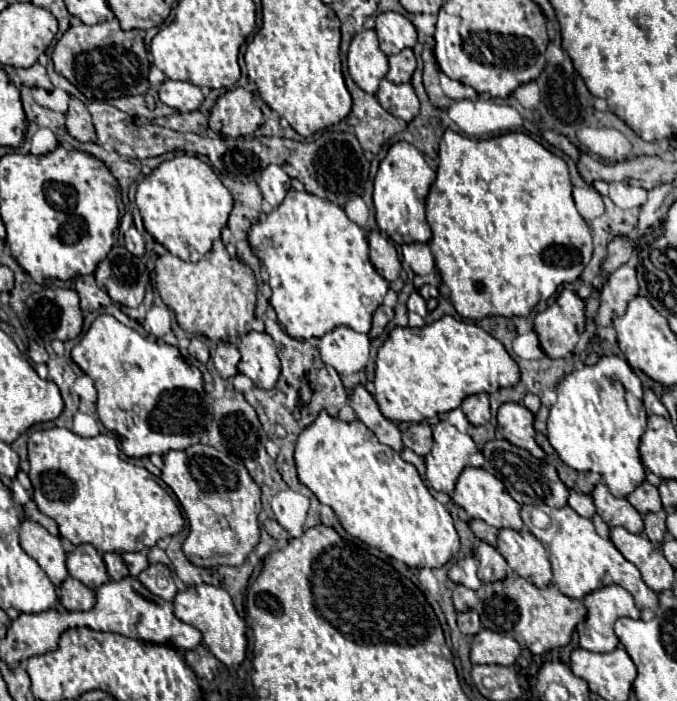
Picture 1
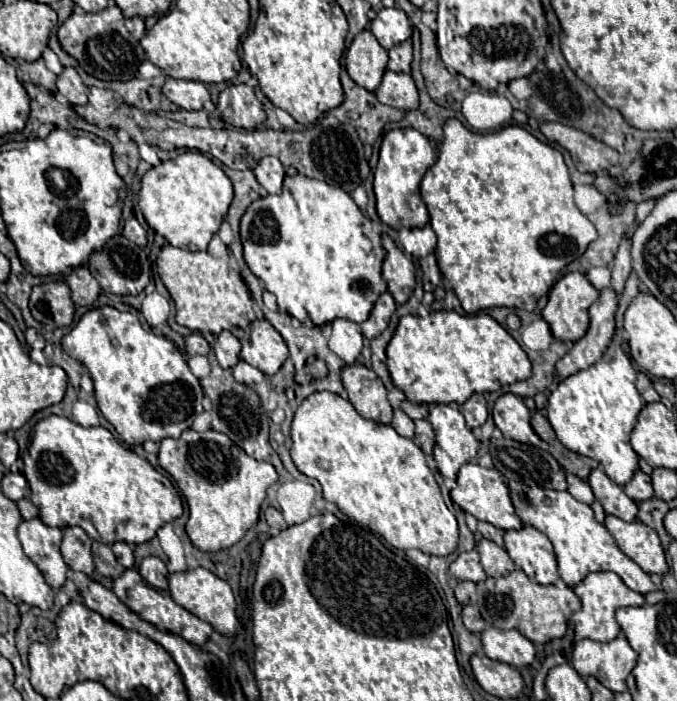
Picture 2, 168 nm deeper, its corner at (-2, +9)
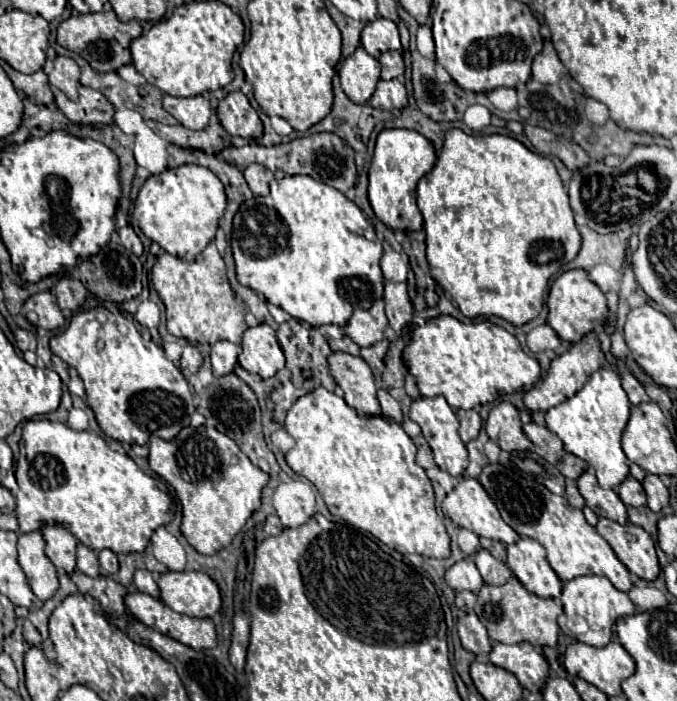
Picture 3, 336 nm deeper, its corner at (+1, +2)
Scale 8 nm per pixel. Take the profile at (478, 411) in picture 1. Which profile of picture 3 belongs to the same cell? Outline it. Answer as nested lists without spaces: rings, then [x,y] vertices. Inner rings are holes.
[[[458,409],[456,415],[458,415],[458,419],[460,419],[460,429],[458,429],[460,439],[462,439],[464,443],[476,439],[476,437],[478,437],[478,431],[480,431],[480,427],[482,427],[480,415],[478,415],[474,409],[470,409],[470,411]]]

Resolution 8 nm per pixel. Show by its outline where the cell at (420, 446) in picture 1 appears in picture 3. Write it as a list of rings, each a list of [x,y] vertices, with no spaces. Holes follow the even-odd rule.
[[[418,433],[418,435],[412,435],[412,441],[414,441],[414,443],[416,443],[416,447],[418,447],[418,453],[416,453],[416,463],[418,463],[422,469],[430,469],[430,467],[434,467],[432,449],[428,447],[426,439]]]

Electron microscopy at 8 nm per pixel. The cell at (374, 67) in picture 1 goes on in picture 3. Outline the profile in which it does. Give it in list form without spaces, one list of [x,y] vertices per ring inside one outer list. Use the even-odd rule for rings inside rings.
[[[358,47],[354,55],[344,59],[338,75],[342,91],[348,95],[348,99],[364,105],[368,103],[376,89],[376,83],[380,81],[380,63],[370,57],[364,47]]]

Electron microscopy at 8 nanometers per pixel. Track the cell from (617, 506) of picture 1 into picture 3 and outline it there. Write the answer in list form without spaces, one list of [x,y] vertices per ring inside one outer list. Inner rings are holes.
[[[584,471],[584,475],[580,475],[580,479],[576,479],[578,491],[584,497],[586,505],[598,515],[598,517],[606,517],[612,519],[620,525],[628,523],[628,515],[626,515],[626,507],[620,501],[620,497],[612,491],[612,489],[602,489],[596,481],[594,471]]]

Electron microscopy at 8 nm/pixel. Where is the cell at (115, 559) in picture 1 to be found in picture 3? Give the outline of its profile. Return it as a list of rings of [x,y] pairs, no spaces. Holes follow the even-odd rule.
[[[78,543],[78,547],[76,547],[76,569],[82,571],[88,577],[98,577],[100,575],[100,565],[98,565],[96,551]]]

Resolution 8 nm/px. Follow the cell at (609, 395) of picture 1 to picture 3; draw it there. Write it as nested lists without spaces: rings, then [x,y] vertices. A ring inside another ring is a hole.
[[[598,369],[584,387],[568,401],[546,411],[546,427],[554,431],[564,447],[594,467],[600,487],[614,489],[628,477],[628,459],[622,451],[620,437],[630,419],[630,401],[620,385],[620,375],[612,369]]]

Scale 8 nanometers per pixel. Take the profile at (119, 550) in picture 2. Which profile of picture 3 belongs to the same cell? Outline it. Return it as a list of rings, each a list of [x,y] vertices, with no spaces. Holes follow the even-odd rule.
[[[102,549],[102,551],[98,553],[98,563],[100,563],[100,567],[102,567],[102,571],[104,571],[106,575],[112,575],[112,573],[118,571],[116,553],[112,553],[110,549]]]

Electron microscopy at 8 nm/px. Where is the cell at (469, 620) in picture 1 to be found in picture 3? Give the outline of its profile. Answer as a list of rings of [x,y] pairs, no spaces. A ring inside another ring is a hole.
[[[466,613],[458,619],[458,635],[462,641],[462,647],[474,655],[478,653],[490,653],[492,645],[490,645],[490,637],[486,633],[486,627],[480,623],[476,613]]]

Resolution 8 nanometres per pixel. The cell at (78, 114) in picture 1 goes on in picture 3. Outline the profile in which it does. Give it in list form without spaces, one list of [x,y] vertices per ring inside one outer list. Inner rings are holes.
[[[56,55],[54,59],[54,69],[48,75],[50,85],[54,85],[56,89],[60,89],[62,93],[66,93],[68,99],[76,101],[78,99],[78,79],[80,79],[80,67],[76,65],[76,61],[72,57],[62,57]]]

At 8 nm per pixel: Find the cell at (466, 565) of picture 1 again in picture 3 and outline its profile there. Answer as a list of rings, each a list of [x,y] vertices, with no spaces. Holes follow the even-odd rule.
[[[466,557],[458,563],[454,563],[448,571],[446,571],[446,583],[454,589],[454,591],[472,591],[472,593],[478,593],[480,587],[484,585],[482,577],[480,577],[480,571],[476,569],[472,557]]]

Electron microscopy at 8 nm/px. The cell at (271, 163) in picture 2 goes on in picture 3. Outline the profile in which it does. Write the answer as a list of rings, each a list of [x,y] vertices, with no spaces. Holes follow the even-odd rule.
[[[252,163],[242,173],[244,173],[244,179],[246,179],[246,183],[248,183],[248,187],[250,187],[250,191],[254,195],[268,195],[270,193],[268,185],[274,179],[274,175],[272,175],[270,169],[266,169],[260,163]]]

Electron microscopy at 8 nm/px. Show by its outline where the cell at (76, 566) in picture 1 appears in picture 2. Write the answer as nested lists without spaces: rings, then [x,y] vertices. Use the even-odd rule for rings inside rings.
[[[73,526],[63,530],[61,554],[71,570],[85,572],[87,576],[95,572],[95,564],[91,560],[91,538],[81,528]]]

